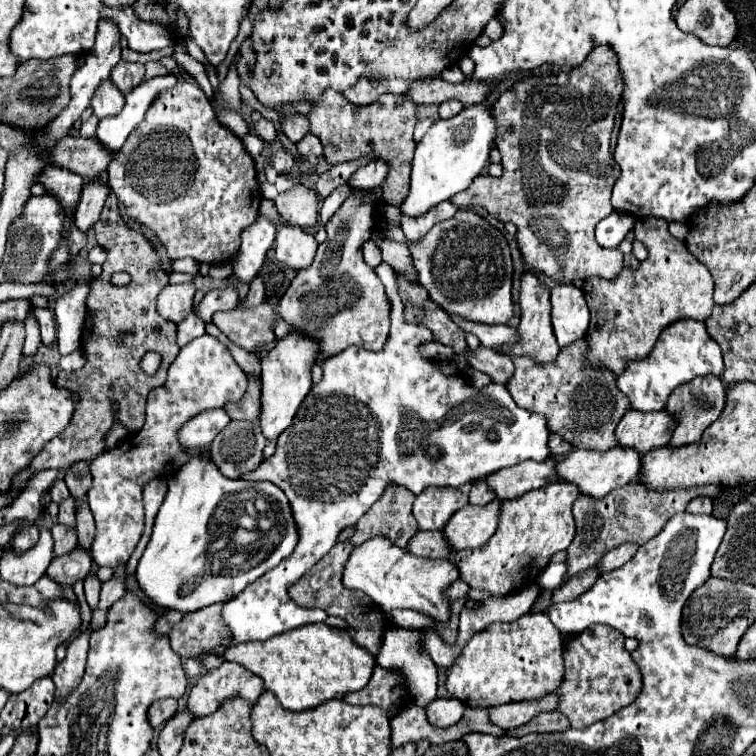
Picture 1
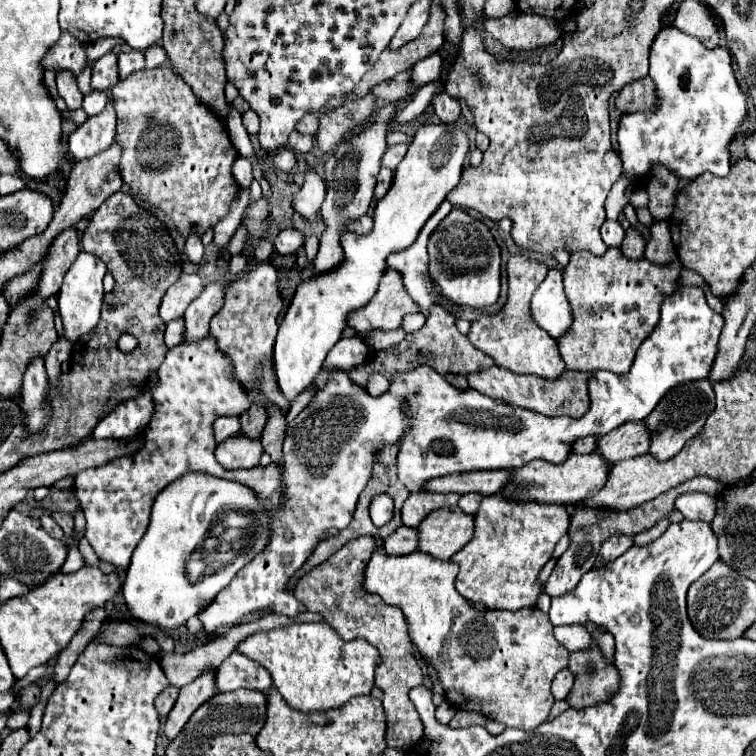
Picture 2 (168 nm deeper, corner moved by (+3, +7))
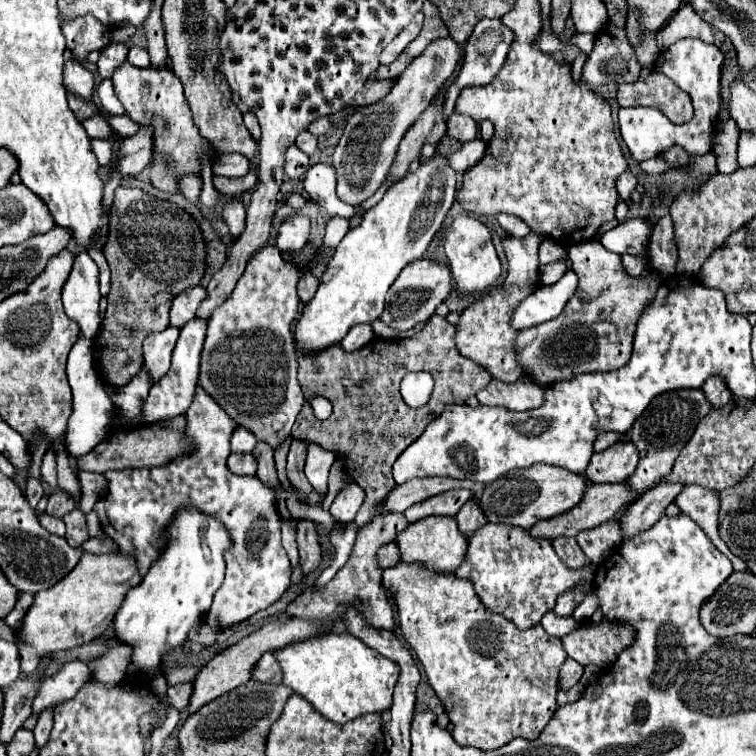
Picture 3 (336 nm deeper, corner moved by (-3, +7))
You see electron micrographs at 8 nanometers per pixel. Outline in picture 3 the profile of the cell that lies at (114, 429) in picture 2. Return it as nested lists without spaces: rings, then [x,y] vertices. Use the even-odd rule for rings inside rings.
[[[194,316],[184,328],[180,328],[180,338],[172,354],[172,368],[158,384],[154,384],[142,404],[142,422],[144,424],[154,424],[162,420],[176,418],[188,410],[194,398],[194,388],[198,384],[198,370],[200,370],[200,354],[202,354],[202,344],[206,340],[206,328],[208,320]]]

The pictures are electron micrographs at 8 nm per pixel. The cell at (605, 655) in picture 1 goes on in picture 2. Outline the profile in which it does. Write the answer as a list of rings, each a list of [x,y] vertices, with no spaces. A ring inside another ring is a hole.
[[[592,642],[592,648],[588,648],[584,652],[572,652],[568,668],[576,674],[574,688],[570,690],[570,694],[566,698],[566,702],[572,708],[594,706],[618,690],[620,676],[618,676],[614,664],[604,662],[596,642]],[[588,662],[594,664],[594,674],[586,674]]]

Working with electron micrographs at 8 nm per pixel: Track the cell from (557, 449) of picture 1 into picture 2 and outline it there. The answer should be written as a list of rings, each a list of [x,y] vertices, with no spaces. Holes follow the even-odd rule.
[[[596,436],[580,438],[580,440],[574,442],[574,452],[576,452],[576,454],[590,454],[590,452],[596,450],[596,442],[598,442]]]

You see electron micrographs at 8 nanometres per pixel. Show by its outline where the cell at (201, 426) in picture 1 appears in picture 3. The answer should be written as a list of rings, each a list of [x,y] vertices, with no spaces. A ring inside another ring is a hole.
[[[236,426],[236,430],[232,432],[232,438],[230,438],[232,452],[252,452],[254,444],[256,444],[256,436],[248,428]]]

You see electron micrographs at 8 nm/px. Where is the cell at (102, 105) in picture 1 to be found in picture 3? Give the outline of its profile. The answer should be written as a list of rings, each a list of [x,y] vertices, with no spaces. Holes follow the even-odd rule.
[[[108,44],[106,48],[102,48],[100,60],[96,64],[102,80],[112,78],[112,74],[126,62],[126,52],[128,52],[126,44]]]

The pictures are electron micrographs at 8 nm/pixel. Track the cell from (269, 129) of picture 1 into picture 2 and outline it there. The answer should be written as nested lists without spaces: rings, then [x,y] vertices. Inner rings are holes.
[[[246,110],[246,112],[242,114],[242,124],[244,124],[244,128],[246,128],[248,134],[258,134],[258,124],[260,124],[260,120],[258,120],[256,112]]]

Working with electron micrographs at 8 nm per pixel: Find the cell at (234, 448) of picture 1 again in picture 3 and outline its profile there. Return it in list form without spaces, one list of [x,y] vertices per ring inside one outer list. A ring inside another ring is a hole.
[[[246,452],[246,454],[230,454],[228,456],[228,468],[234,472],[234,474],[256,474],[256,458]]]

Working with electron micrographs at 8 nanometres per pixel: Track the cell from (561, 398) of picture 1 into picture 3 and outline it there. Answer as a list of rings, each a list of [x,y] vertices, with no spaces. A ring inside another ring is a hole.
[[[490,380],[486,388],[476,394],[480,404],[504,406],[510,410],[532,410],[544,404],[544,388],[530,380],[518,380],[514,384],[502,380]]]

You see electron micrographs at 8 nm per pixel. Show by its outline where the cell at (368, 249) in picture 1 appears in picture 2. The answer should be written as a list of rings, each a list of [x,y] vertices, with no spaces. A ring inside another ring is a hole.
[[[424,124],[418,128],[408,154],[394,172],[394,182],[384,198],[374,208],[374,226],[368,234],[344,234],[340,246],[344,260],[336,270],[324,272],[298,286],[286,316],[280,322],[274,362],[278,374],[278,386],[288,400],[294,400],[306,386],[312,384],[320,372],[322,362],[330,348],[342,338],[346,320],[352,312],[364,308],[380,284],[382,272],[388,268],[386,258],[394,252],[402,252],[414,244],[426,220],[438,210],[446,194],[458,184],[464,160],[470,152],[468,136],[456,130],[452,124]]]

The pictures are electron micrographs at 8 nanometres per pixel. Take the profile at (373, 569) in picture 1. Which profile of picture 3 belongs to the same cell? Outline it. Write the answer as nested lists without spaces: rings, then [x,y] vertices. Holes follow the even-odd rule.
[[[398,562],[396,566],[386,568],[382,586],[394,600],[398,626],[406,642],[418,654],[428,684],[442,700],[446,714],[454,724],[452,736],[456,742],[480,750],[494,750],[508,744],[516,736],[534,740],[542,732],[558,708],[558,672],[568,658],[560,638],[550,636],[542,624],[536,624],[530,630],[516,628],[516,624],[506,620],[502,614],[490,612],[474,596],[470,582],[460,580],[454,574],[434,572],[424,564]]]

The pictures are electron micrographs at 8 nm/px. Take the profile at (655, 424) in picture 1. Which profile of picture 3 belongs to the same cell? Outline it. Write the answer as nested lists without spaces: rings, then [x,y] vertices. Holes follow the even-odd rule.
[[[630,440],[612,444],[610,448],[596,452],[590,458],[586,476],[590,482],[624,482],[628,480],[640,462],[638,448]]]

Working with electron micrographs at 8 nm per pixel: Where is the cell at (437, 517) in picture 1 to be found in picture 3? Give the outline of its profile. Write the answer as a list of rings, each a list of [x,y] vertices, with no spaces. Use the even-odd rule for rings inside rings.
[[[450,490],[438,496],[432,496],[424,502],[418,502],[414,506],[410,506],[404,516],[410,524],[428,518],[428,516],[456,516],[460,506],[472,498],[470,490]]]

